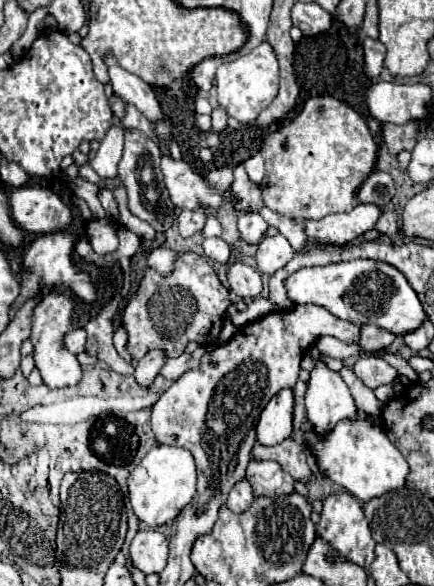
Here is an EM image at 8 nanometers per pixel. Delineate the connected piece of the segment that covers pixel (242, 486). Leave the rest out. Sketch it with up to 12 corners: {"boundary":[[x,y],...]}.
{"boundary":[[246,479],[230,491],[226,507],[234,513],[250,509],[254,495]]}

